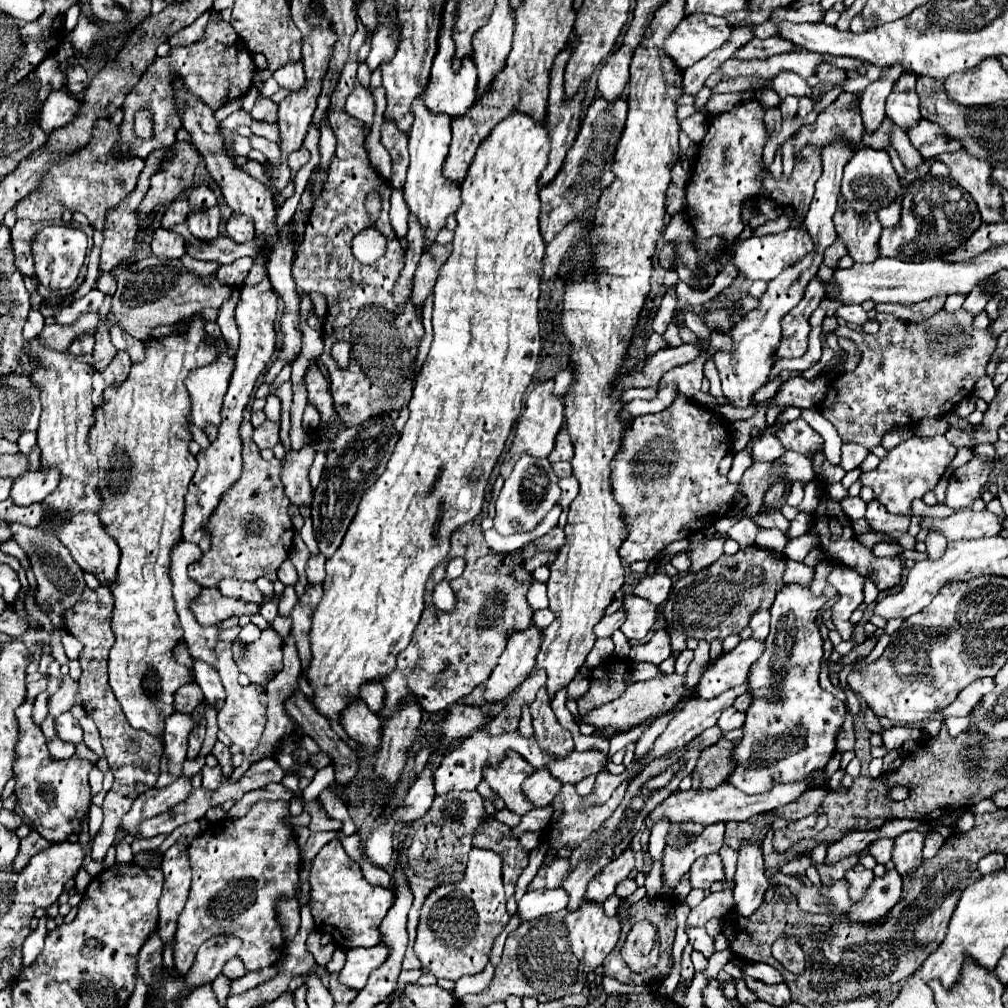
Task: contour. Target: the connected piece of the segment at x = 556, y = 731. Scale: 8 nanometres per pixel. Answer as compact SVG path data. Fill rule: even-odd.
M545 687L537 693L535 703L529 707L533 715L533 727L535 727L535 739L541 751L549 753L555 759L563 759L573 751L573 737L569 731L565 731L551 709L549 695L545 695Z

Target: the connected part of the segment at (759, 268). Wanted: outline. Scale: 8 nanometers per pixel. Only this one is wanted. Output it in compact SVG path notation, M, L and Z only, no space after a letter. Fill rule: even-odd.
M787 229L775 235L763 235L763 237L749 237L743 243L737 245L737 249L733 251L731 263L737 265L737 269L751 281L755 279L763 279L763 281L771 281L775 279L785 267L797 263L801 257L805 257L809 251L813 251L813 241L809 237L807 231L803 229Z

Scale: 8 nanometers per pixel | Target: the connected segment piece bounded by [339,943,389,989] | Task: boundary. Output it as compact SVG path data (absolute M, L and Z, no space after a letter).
M379 943L369 949L347 951L345 967L339 971L341 983L345 983L353 989L363 989L369 973L373 969L381 967L381 963L385 963L387 957L389 957L389 947L385 943Z

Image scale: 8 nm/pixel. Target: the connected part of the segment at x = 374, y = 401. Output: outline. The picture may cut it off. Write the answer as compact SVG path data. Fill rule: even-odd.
M357 19L357 31L351 37L349 59L339 77L337 89L331 95L329 107L329 125L337 137L335 157L331 159L327 179L323 183L323 191L313 205L313 215L305 225L305 239L299 245L297 259L293 263L293 279L299 293L321 291L327 297L327 317L323 325L323 343L325 349L319 361L327 367L331 377L331 395L333 407L345 427L357 427L365 419L381 413L389 413L393 409L401 409L409 403L413 393L413 365L417 355L417 345L423 339L421 313L413 307L413 303L405 303L405 307L397 307L393 303L393 285L397 275L405 263L405 253L399 241L393 235L389 223L389 197L391 183L381 177L369 163L363 141L363 123L353 119L345 111L345 99L349 91L355 87L357 79L357 51L365 41L365 27ZM367 189L377 189L381 193L383 211L375 225L369 223L369 215L365 211L365 195ZM367 227L375 227L379 233L387 237L387 253L377 259L373 265L359 263L351 253L351 241L357 233ZM337 341L351 343L351 365L347 369L339 369L331 359L331 345Z

